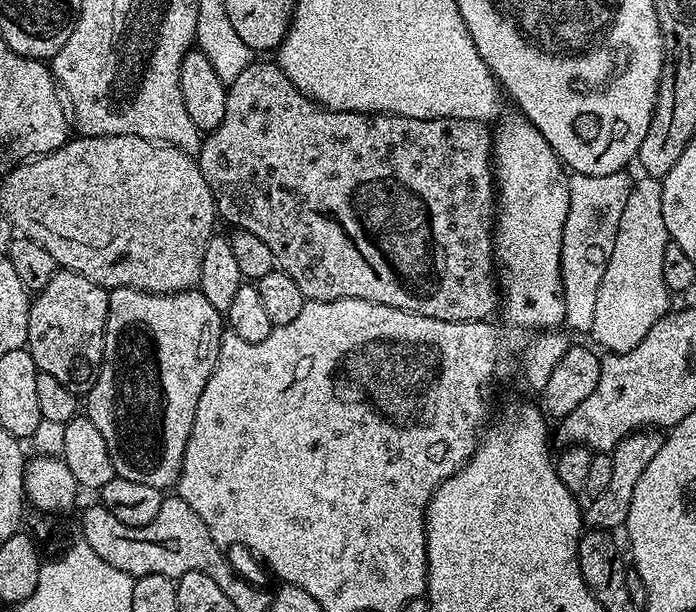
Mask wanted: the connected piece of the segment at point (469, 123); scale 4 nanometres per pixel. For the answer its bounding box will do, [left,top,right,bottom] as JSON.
[198,62,498,322]

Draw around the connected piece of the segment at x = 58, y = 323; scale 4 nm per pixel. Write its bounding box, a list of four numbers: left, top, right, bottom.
[28,270,109,394]

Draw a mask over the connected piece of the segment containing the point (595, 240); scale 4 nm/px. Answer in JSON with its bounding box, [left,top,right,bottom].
[560,171,634,334]

